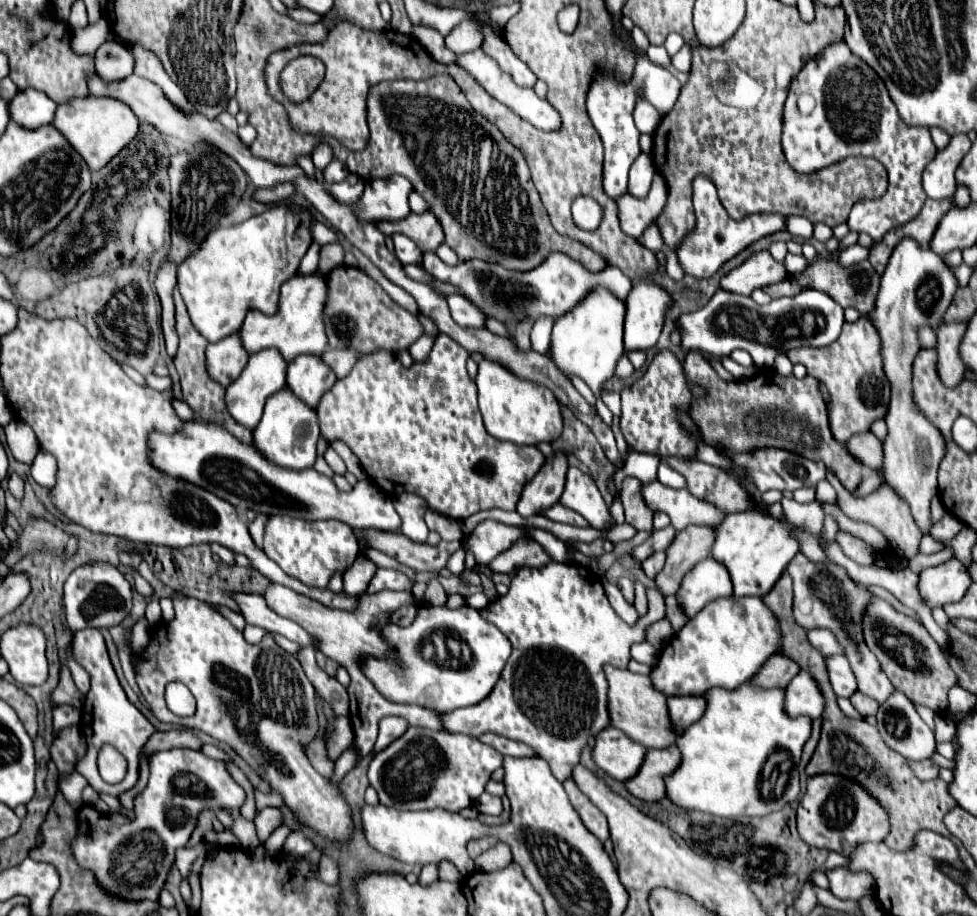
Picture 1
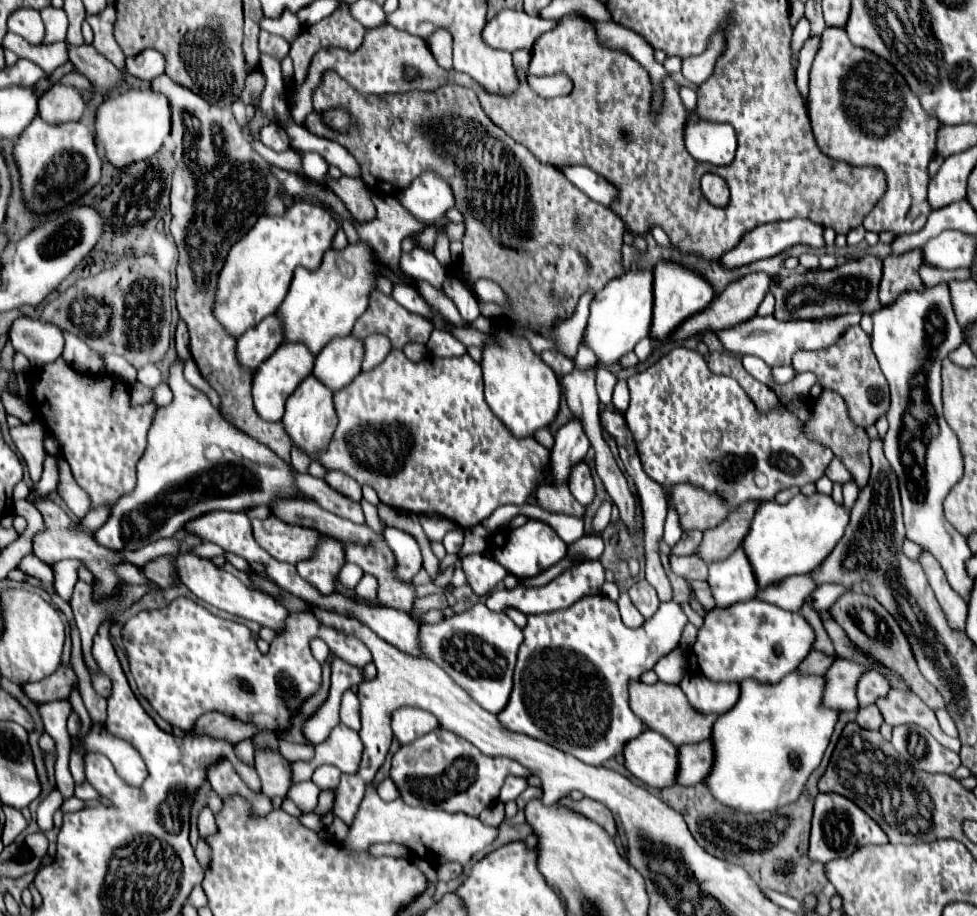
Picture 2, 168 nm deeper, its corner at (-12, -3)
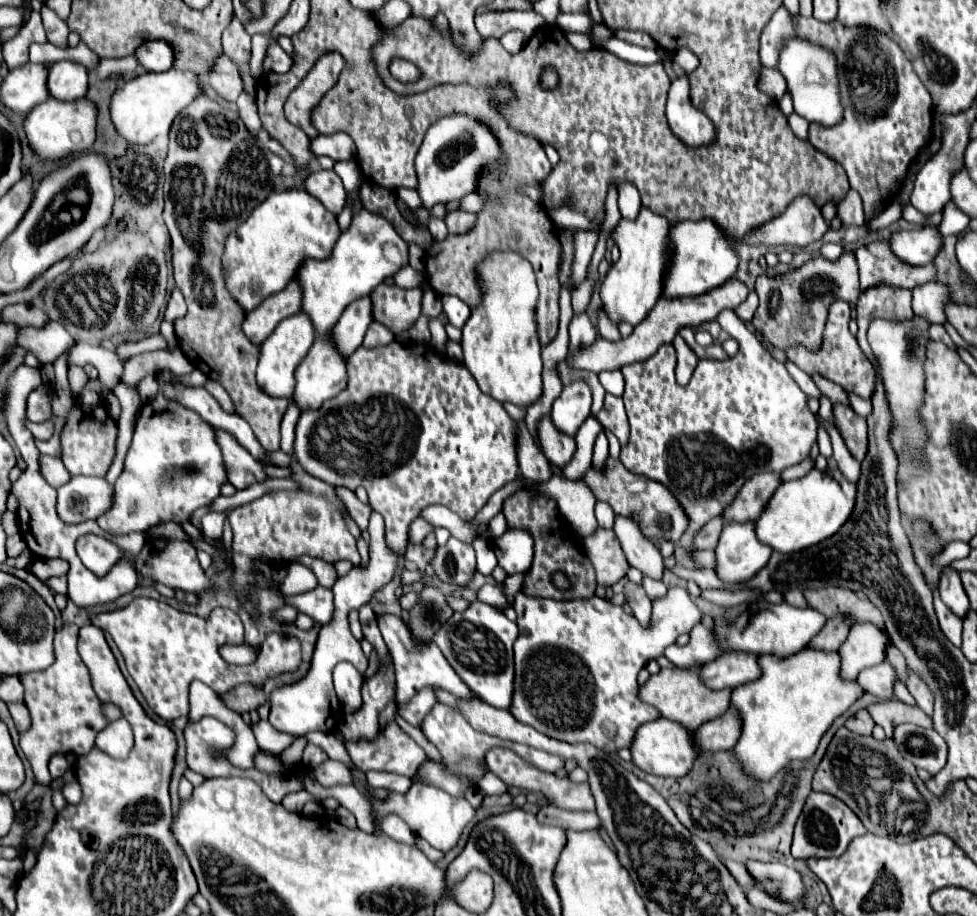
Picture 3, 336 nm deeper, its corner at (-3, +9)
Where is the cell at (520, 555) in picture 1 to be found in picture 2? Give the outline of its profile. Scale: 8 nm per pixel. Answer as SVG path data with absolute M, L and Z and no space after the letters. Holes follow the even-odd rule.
M471 554L465 556L461 560L461 568L467 576L469 586L475 590L475 594L487 594L491 592L495 586L499 586L507 576L511 576L511 572L507 568L501 568L501 564L497 564L495 560L485 558L483 554Z

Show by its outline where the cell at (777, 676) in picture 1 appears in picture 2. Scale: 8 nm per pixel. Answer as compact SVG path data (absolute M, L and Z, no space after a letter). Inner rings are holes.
M811 650L809 656L799 664L797 674L807 674L807 676L821 676L821 672L825 672L829 666L833 664L833 658L825 656L823 652Z

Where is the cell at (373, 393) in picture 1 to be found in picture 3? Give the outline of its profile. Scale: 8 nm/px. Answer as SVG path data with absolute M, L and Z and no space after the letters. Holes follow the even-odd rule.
M392 342L388 346L380 348L364 348L360 346L350 358L348 358L348 388L340 392L336 398L324 402L320 408L312 412L302 412L298 424L296 424L296 440L294 440L294 456L300 462L300 466L310 474L316 476L318 480L328 482L330 486L342 486L348 490L356 490L358 486L366 488L370 506L372 510L380 512L386 522L386 544L396 552L396 556L404 556L408 548L408 528L414 518L420 516L420 512L432 504L442 504L456 512L462 520L472 520L476 512L488 502L488 498L502 488L504 484L516 480L518 476L518 462L516 462L516 422L506 414L502 404L496 404L490 396L484 396L480 392L478 384L474 382L472 374L464 364L456 364L450 358L442 356L436 348L432 346L402 346L398 342Z

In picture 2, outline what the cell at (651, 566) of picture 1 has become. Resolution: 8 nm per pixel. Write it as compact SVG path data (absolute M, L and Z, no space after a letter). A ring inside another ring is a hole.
M669 556L669 566L671 572L677 576L685 576L689 580L705 580L707 578L707 566L703 560L689 556L689 558L677 558Z

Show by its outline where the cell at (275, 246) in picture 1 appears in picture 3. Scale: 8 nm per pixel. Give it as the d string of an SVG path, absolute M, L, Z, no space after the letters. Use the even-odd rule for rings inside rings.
M288 188L274 192L240 224L226 240L224 266L226 286L234 300L250 312L264 298L284 290L292 282L306 258L326 260L340 236L336 216L328 212L306 188Z

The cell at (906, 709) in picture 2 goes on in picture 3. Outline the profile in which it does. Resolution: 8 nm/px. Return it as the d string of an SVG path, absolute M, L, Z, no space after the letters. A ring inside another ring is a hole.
M890 700L884 704L872 704L872 706L868 706L868 712L870 712L872 720L884 728L888 738L892 738L894 728L904 722L910 722L910 724L916 724L922 728L932 728L930 716L926 716L920 708L912 708L898 700Z

